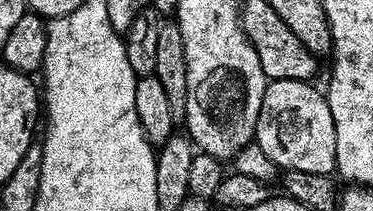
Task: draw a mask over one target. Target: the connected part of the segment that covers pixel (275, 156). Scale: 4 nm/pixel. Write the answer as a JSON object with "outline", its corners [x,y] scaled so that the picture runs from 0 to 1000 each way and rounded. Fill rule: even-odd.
{"outline":[[[729,379],[716,403],[705,479],[700,483],[700,540],[689,559],[689,597],[684,602],[681,678],[694,682],[700,711],[718,739],[732,773],[743,777],[751,801],[786,801],[802,810],[826,810],[834,825],[879,829],[898,815],[898,716],[903,711],[903,635],[893,597],[893,540],[882,540],[882,502],[877,498],[877,460],[863,431],[845,422],[842,393],[818,379]]]}

